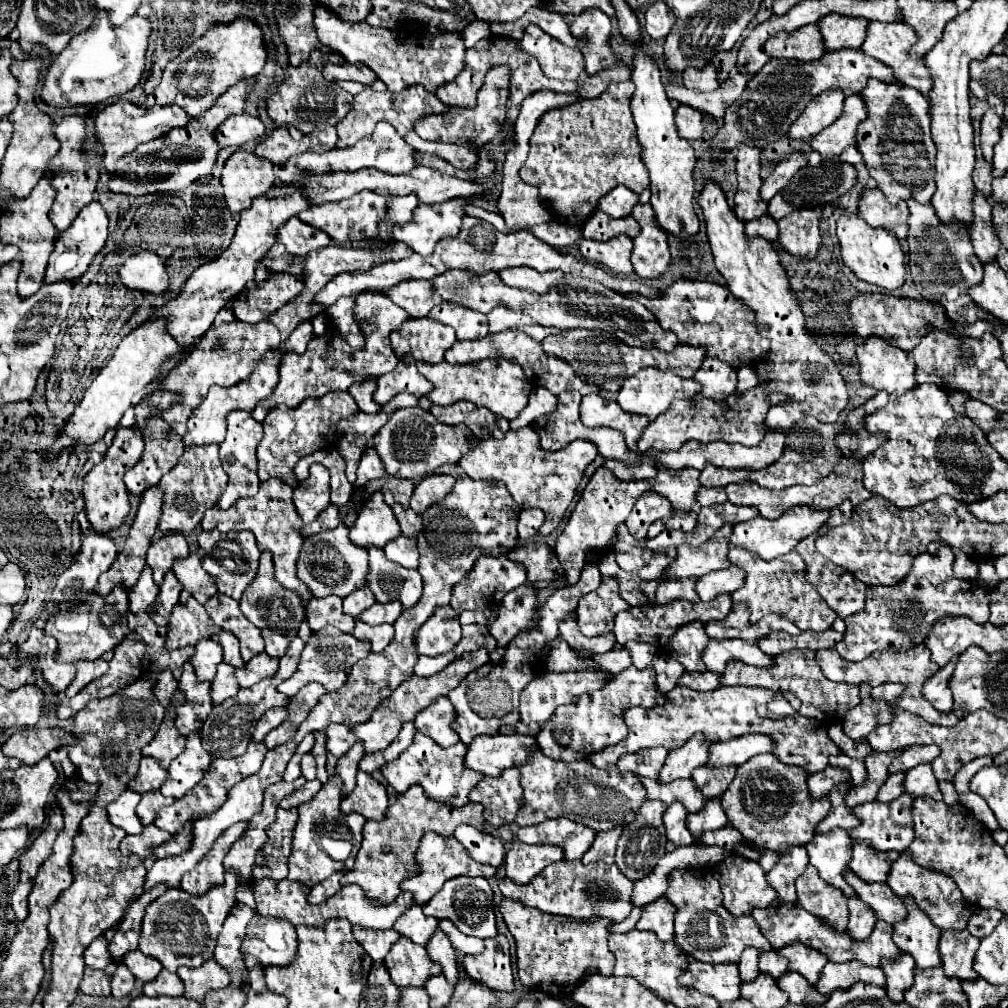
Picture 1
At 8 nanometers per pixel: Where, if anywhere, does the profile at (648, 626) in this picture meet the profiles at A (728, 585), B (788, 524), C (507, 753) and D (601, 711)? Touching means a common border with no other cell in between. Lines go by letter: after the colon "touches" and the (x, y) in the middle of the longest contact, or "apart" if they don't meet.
A: touches (714, 597)
B: apart
C: apart
D: apart

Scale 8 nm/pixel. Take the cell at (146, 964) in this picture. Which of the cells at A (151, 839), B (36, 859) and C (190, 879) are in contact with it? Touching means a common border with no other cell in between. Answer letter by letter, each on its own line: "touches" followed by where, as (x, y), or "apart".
A: apart
B: apart
C: apart

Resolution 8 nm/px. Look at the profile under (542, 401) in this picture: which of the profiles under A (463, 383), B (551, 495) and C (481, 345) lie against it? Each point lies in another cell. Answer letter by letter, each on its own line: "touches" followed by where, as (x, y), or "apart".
A: touches (525, 404)
B: touches (521, 427)
C: touches (547, 389)

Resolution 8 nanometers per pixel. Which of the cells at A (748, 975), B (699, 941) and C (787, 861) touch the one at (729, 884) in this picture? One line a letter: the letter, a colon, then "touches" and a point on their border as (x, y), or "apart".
A: apart
B: touches (722, 897)
C: touches (770, 885)

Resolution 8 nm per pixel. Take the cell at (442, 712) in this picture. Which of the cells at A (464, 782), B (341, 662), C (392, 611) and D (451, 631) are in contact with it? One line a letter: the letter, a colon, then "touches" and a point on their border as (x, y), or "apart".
A: touches (436, 742)
B: apart
C: apart
D: apart

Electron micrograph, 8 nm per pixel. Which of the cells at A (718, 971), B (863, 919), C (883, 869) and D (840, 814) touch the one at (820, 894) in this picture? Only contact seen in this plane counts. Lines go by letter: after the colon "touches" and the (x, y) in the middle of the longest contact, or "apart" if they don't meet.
A: apart
B: touches (848, 915)
C: apart
D: apart

